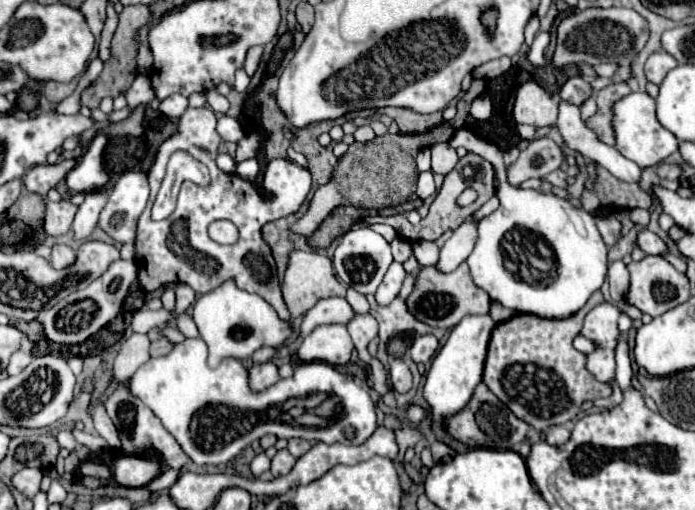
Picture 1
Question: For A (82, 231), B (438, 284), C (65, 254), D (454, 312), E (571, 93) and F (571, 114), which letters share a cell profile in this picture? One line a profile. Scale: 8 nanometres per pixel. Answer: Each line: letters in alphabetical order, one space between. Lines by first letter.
A
B D
C
E
F

